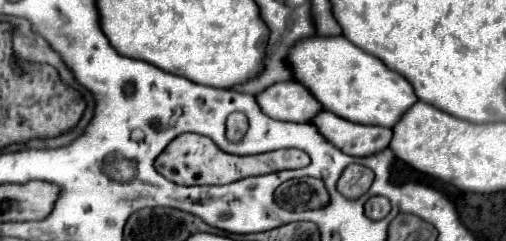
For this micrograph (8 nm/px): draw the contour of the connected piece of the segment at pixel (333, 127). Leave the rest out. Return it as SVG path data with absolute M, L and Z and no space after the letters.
M328 110L312 118L318 132L338 150L350 156L370 156L384 150L392 140L392 130L384 126L364 126L344 120Z

